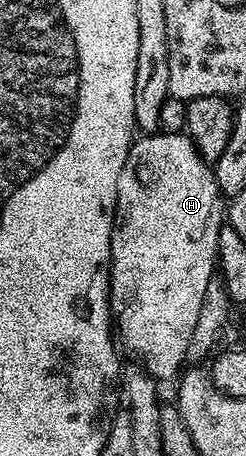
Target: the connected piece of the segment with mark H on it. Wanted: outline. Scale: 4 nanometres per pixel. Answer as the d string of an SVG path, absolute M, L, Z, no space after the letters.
M159 131L140 135L128 146L126 163L118 175L118 191L114 195L114 216L112 218L112 264L110 266L110 300L113 314L118 318L118 341L130 352L136 353L145 373L157 379L175 378L185 366L190 347L190 335L194 335L194 327L198 324L198 311L202 311L202 299L206 299L206 287L214 279L218 266L216 263L216 244L221 225L226 221L226 201L222 196L213 166L201 157L196 145L184 133L162 133Z

